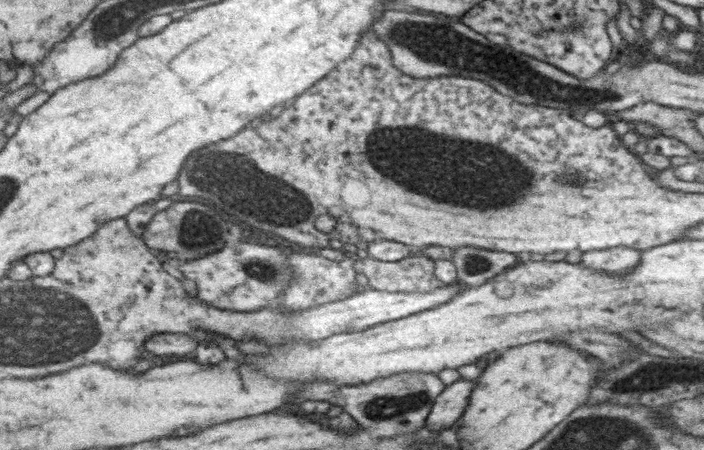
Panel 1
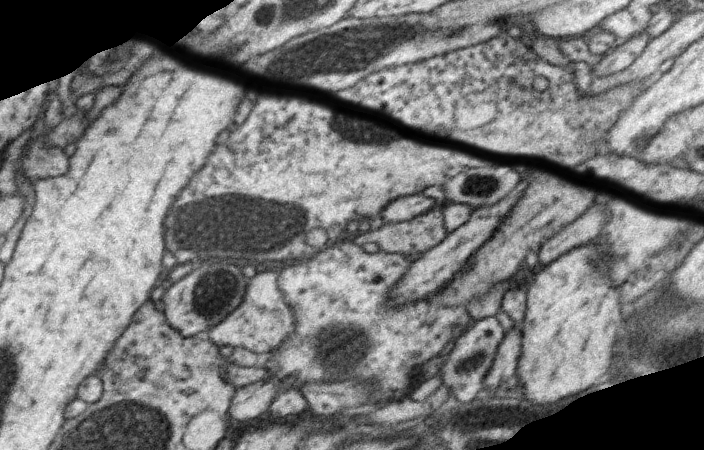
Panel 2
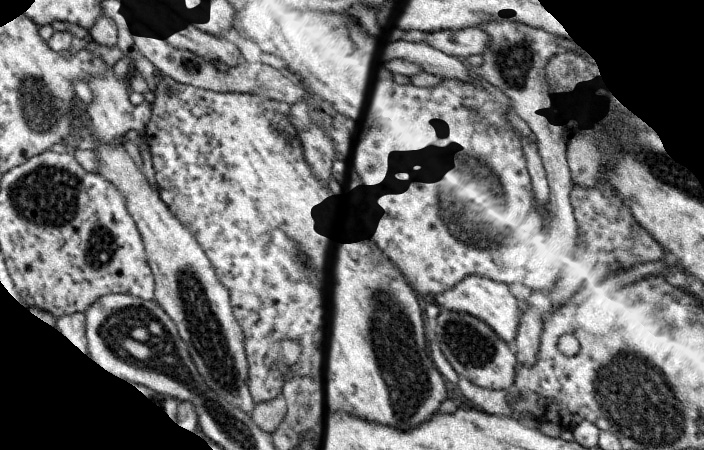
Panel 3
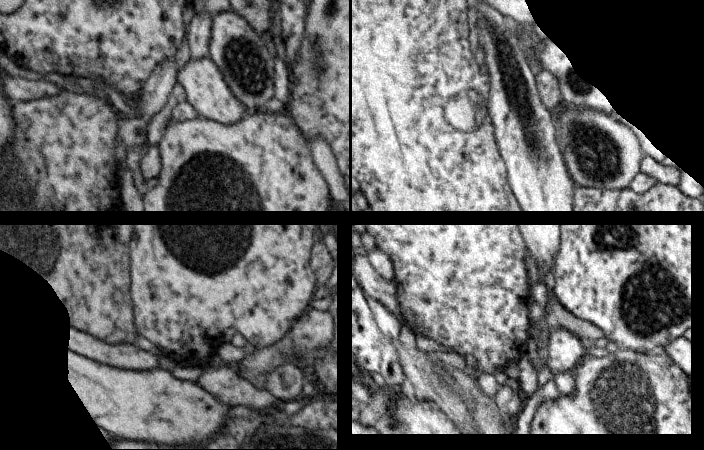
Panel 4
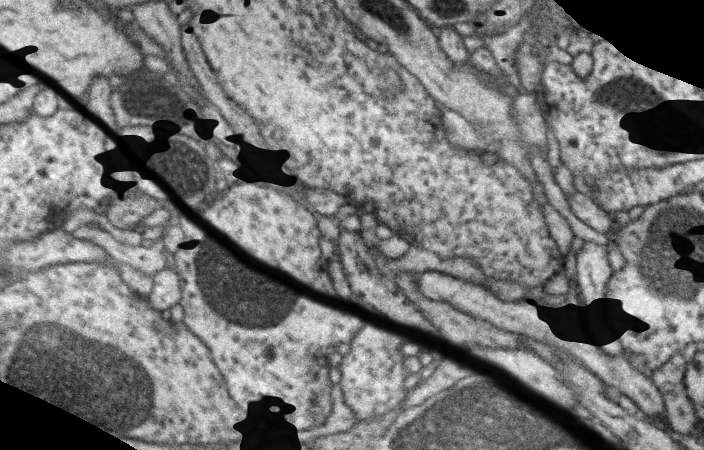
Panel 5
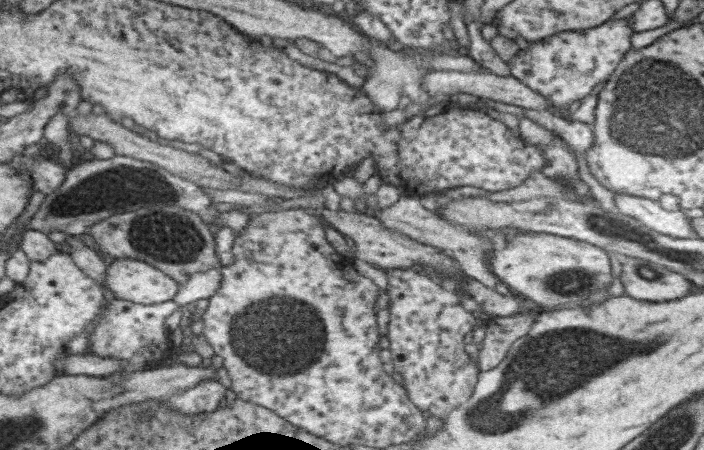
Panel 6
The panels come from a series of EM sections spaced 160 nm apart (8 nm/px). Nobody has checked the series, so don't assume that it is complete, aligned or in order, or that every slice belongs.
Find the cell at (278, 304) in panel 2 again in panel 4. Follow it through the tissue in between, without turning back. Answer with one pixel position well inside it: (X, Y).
(207, 92)

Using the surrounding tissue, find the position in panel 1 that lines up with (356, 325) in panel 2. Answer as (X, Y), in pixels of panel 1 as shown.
(305, 326)

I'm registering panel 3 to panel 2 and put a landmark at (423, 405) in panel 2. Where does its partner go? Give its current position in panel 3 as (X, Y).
(496, 101)

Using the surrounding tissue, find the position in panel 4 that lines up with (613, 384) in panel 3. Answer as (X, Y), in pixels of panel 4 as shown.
(125, 4)

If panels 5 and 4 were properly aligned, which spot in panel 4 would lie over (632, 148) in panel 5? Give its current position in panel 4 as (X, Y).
(622, 287)

